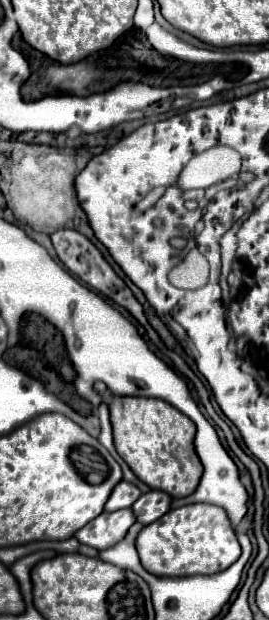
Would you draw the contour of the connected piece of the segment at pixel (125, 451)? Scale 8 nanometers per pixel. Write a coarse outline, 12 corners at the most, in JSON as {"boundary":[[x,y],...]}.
{"boundary":[[111,397],[117,453],[151,489],[191,495],[195,423],[159,399]]}

